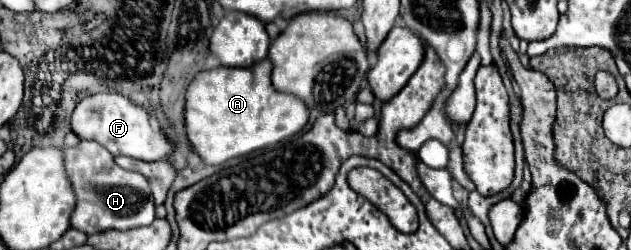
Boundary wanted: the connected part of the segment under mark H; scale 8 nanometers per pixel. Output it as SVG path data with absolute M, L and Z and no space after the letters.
M80 140L72 148L64 148L64 168L76 194L76 208L72 212L72 228L86 234L104 230L130 230L148 226L154 220L154 200L150 196L148 180L138 172L122 170L114 164L112 154L100 144Z

